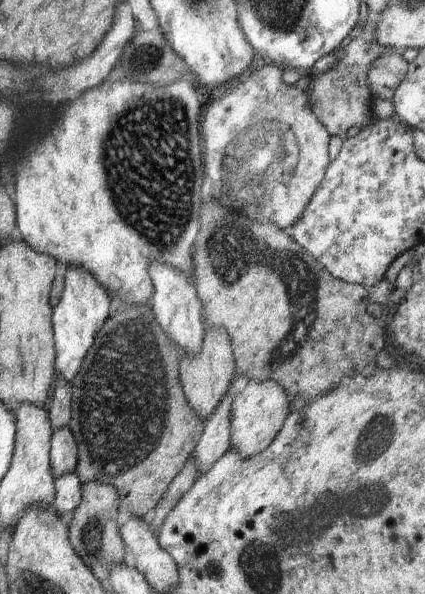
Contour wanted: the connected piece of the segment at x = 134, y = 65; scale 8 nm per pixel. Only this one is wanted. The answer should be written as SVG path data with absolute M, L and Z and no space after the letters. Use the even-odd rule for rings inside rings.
M160 27L144 32L138 29L134 38L123 48L122 54L115 65L116 70L112 69L110 78L122 78L120 80L138 80L138 82L152 82L152 84L166 84L170 80L180 78L186 72L184 60L168 46L164 34Z

